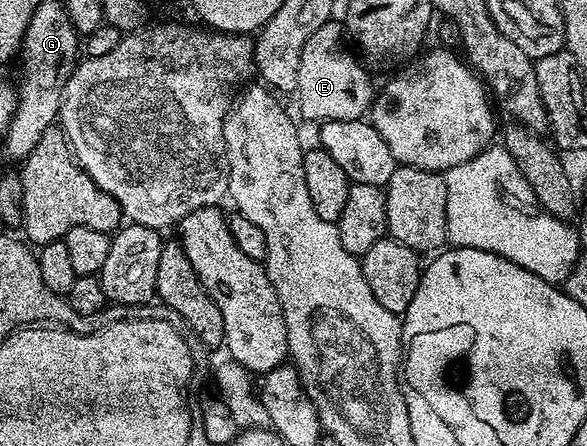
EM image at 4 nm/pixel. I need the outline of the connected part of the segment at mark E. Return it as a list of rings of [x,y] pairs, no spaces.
[[[332,19],[324,27],[320,27],[320,31],[316,31],[316,35],[312,35],[308,43],[304,43],[304,51],[300,55],[296,90],[298,109],[313,123],[332,119],[356,121],[365,118],[376,96],[376,87],[374,89],[369,75],[366,74],[367,66],[353,52],[350,54],[348,50],[341,49],[344,29],[339,22],[338,25],[337,20]]]

